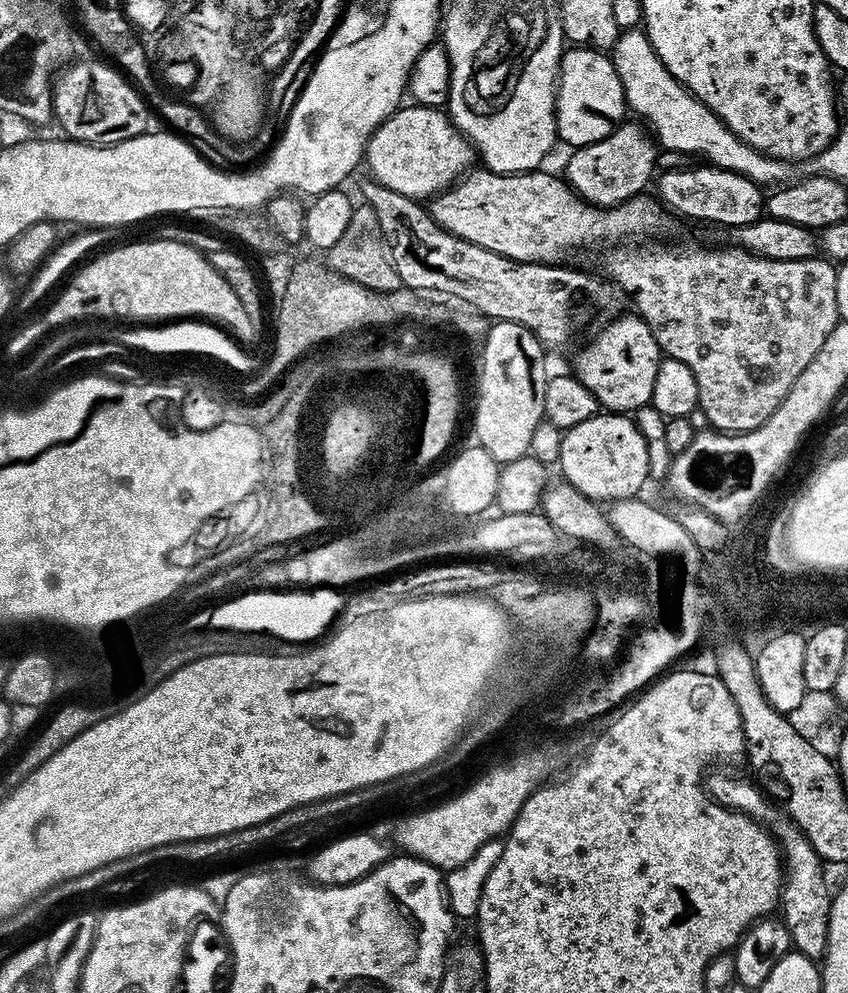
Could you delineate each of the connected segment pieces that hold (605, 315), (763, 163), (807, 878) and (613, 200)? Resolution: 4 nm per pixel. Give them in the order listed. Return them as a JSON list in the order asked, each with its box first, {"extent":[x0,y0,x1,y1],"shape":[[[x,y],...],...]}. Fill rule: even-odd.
[{"extent":[360,178,629,353],"shape":[[[371,178],[365,180],[360,186],[360,194],[378,218],[378,226],[386,238],[401,285],[405,288],[419,290],[425,294],[443,294],[457,302],[465,300],[469,309],[476,309],[495,321],[518,322],[529,328],[549,353],[570,347],[583,332],[591,333],[597,326],[612,323],[627,309],[624,307],[629,307],[628,293],[603,275],[591,276],[590,273],[579,272],[576,268],[556,268],[560,266],[552,262],[522,264],[502,254],[494,254],[482,246],[474,246],[474,242],[466,242],[447,232],[433,218],[431,211],[425,205],[424,208],[420,205],[423,203],[419,199],[398,194]]]},{"extent":[610,30,785,186],"shape":[[[628,30],[619,36],[615,46],[610,49],[610,59],[624,87],[625,105],[631,111],[633,108],[638,115],[645,116],[656,127],[654,136],[661,149],[677,154],[693,152],[696,156],[705,156],[709,165],[734,170],[761,186],[775,185],[780,182],[775,180],[783,178],[785,161],[765,156],[760,149],[739,140],[701,100],[697,100],[683,84],[665,72],[664,63],[657,58],[643,31]]]},{"extent":[706,772,832,961],"shape":[[[726,772],[712,773],[707,777],[706,788],[712,799],[725,808],[740,811],[764,826],[769,826],[773,837],[780,843],[784,857],[784,881],[781,891],[780,914],[790,930],[792,945],[800,953],[812,960],[821,961],[828,944],[829,912],[832,909],[832,892],[826,886],[823,860],[794,821],[779,814],[773,801],[761,787],[746,778]]]},{"extent":[568,123,657,208],"shape":[[[628,123],[617,126],[611,134],[598,142],[575,149],[571,153],[573,156],[568,160],[568,187],[583,200],[595,204],[598,208],[612,208],[616,204],[626,202],[632,196],[641,195],[647,189],[644,187],[647,186],[648,179],[650,184],[657,171],[657,141],[649,133],[648,137],[638,125]]]}]

